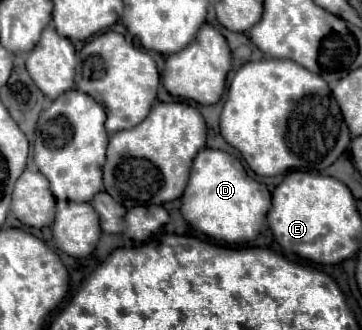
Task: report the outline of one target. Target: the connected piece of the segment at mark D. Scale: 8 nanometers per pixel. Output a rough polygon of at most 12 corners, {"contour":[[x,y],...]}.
{"contour":[[195,156],[181,214],[227,244],[257,238],[267,186],[237,158]]}

